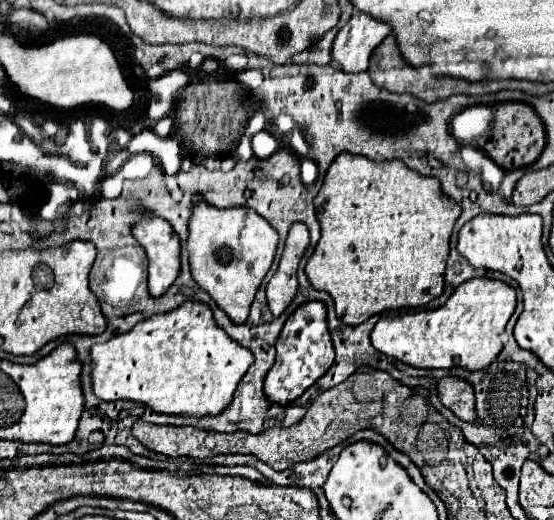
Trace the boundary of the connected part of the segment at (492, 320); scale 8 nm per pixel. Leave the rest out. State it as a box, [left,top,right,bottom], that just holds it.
[372,278,516,372]

